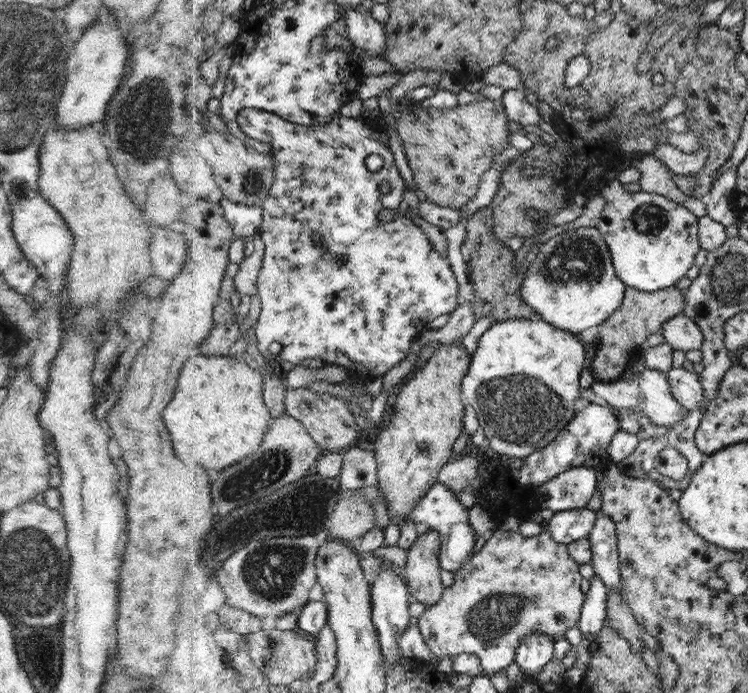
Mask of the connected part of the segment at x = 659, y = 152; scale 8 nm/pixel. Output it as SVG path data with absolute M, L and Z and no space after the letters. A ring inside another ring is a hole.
M667 143L655 148L653 154L661 162L664 162L664 165L674 175L686 177L689 174L696 175L704 167L709 158L710 151L708 148L700 148L688 156L688 154L681 151L678 147Z

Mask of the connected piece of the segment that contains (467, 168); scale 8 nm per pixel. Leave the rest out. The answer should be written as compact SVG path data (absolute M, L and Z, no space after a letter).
M485 97L473 104L459 104L455 108L426 108L402 111L387 116L396 119L396 129L402 138L414 181L432 203L459 210L475 198L482 175L494 158L509 146L508 117L498 100Z

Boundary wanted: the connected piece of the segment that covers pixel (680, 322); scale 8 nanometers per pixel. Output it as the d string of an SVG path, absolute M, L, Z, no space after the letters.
M683 314L666 322L660 333L673 350L682 350L685 353L688 350L700 350L704 342L702 328L694 319Z

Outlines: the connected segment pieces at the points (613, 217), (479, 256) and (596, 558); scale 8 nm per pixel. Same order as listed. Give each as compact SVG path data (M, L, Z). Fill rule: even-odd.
M619 180L609 181L602 189L605 205L601 217L597 222L597 229L610 247L611 258L614 260L616 274L622 279L626 287L656 292L674 286L686 276L692 268L698 246L699 228L696 228L696 217L682 204L674 200L666 200L665 196L650 192L634 191L632 188L620 186Z
M491 206L482 207L475 212L466 222L466 240L461 244L461 252L464 262L469 268L469 276L474 290L474 299L471 306L474 309L476 321L481 318L491 316L492 320L506 321L514 318L533 318L536 317L534 309L528 306L519 294L522 286L523 276L527 272L528 262L519 268L518 273L512 270L512 258L514 253L510 252L507 244L499 241L494 233L494 210ZM504 266L504 274L502 274ZM504 278L504 286L502 286Z
M598 513L594 527L587 538L592 546L590 563L594 573L598 575L600 581L606 583L604 586L608 587L608 593L612 589L621 589L622 570L616 523L610 516Z

